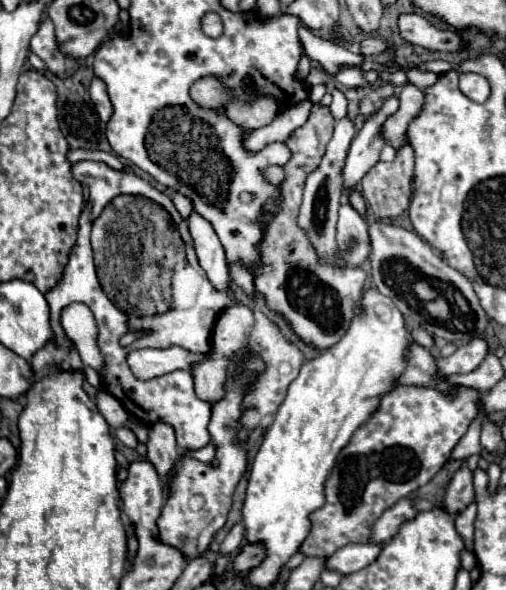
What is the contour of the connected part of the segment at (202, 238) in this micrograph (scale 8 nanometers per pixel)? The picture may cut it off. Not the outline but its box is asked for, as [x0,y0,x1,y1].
[187,211,229,291]

